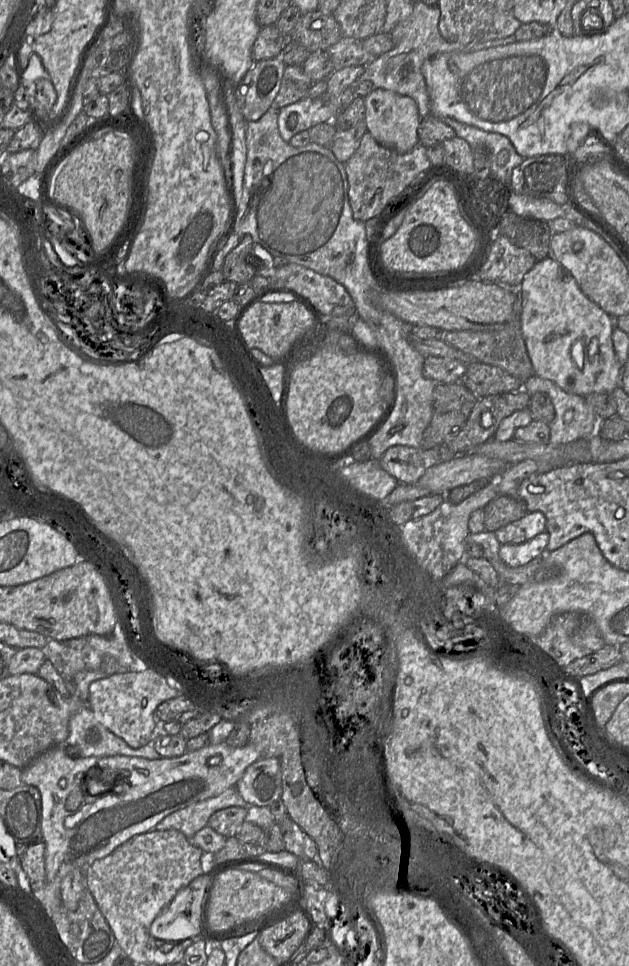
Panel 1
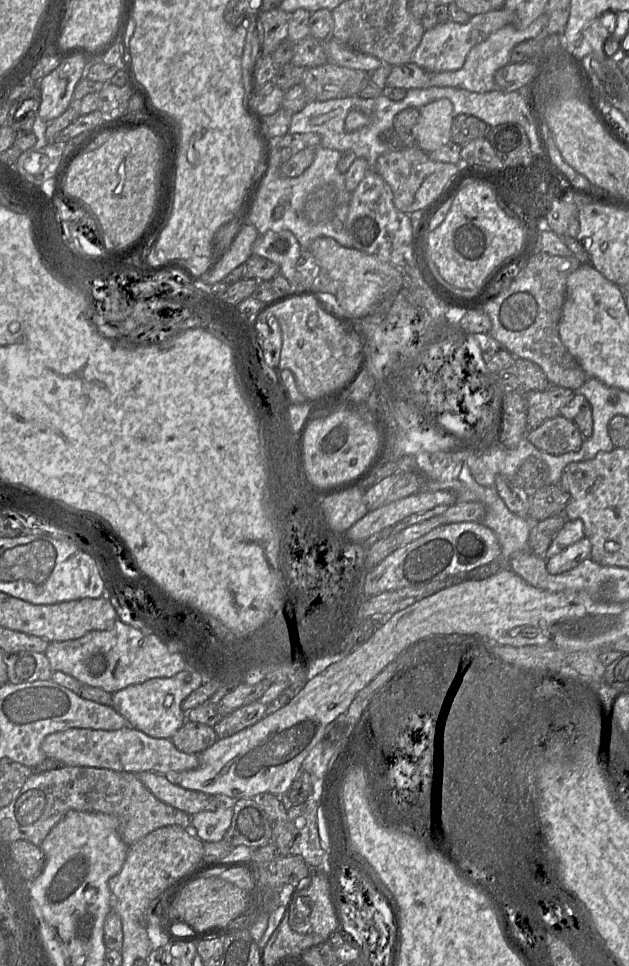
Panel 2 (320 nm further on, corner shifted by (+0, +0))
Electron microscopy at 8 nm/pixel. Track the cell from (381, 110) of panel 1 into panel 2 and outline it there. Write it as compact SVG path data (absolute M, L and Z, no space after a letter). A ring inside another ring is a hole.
M448 99L433 101L419 109L419 120L411 131L416 146L428 153L451 142L453 107Z

